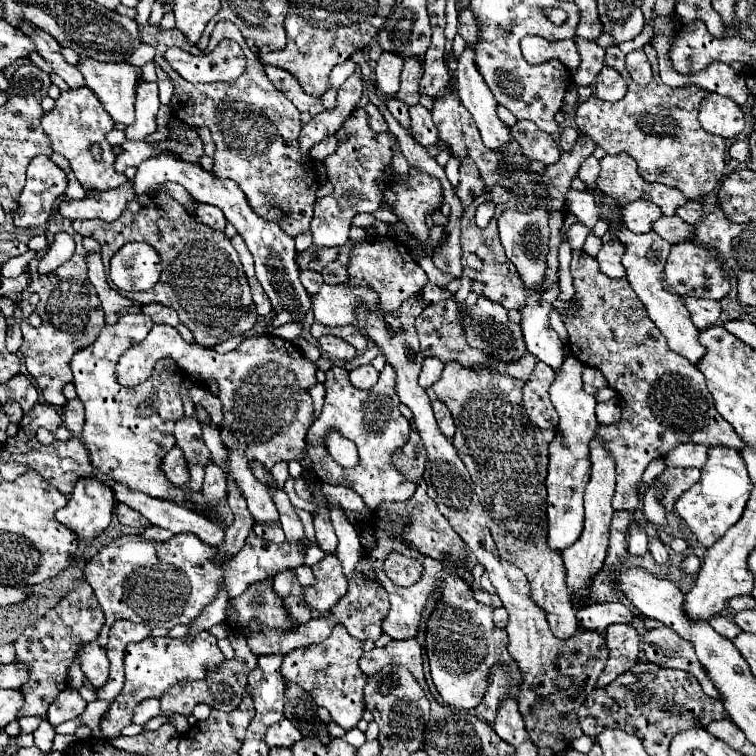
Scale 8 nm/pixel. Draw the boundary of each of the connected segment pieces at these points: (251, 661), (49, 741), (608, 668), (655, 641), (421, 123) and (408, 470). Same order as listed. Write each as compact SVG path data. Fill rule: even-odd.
M241 633L229 635L229 639L235 649L235 657L231 661L225 661L221 667L209 671L205 679L181 683L181 685L175 685L173 689L169 689L169 693L163 693L159 699L161 701L161 715L173 717L175 713L179 713L183 717L189 717L193 713L193 707L199 703L207 703L211 709L221 709L227 713L237 709L237 705L241 703L241 697L245 693L245 687L247 687L247 673L251 669L255 669L255 665L257 665L257 655L249 649L249 645ZM207 679L215 679L215 681L207 681Z
M43 719L39 723L39 727L33 731L33 737L35 737L35 745L43 751L49 751L51 745L53 745L53 737L55 737L55 727L49 725L47 719Z
M609 627L607 629L607 649L609 659L597 681L599 687L609 685L621 673L629 671L637 663L639 635L633 627Z
M661 625L661 627L657 627L657 629L645 631L645 635L643 635L643 651L645 651L645 655L647 655L647 661L653 661L653 663L657 663L657 665L661 665L661 667L667 665L667 667L671 667L671 669L689 671L691 675L697 677L697 681L699 681L699 685L703 687L703 693L705 693L705 695L709 695L709 697L713 697L713 699L721 699L721 697L717 697L717 689L713 689L713 683L709 681L709 675L705 673L705 669L701 669L701 663L697 661L697 655L695 655L693 645L691 645L689 641L681 639L681 637L679 637L677 633L673 633L669 627Z
M413 105L409 107L409 117L411 117L411 137L419 145L433 145L439 141L437 137L437 127L431 119L431 113L423 105Z
M411 431L407 445L395 453L395 465L409 481L417 481L425 471L425 461L427 457L419 433Z

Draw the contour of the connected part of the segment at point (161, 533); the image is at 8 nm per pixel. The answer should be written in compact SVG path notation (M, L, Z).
M151 525L151 527L147 527L147 529L143 531L143 537L145 537L145 539L149 539L149 541L167 541L167 539L171 539L171 537L173 537L173 531Z

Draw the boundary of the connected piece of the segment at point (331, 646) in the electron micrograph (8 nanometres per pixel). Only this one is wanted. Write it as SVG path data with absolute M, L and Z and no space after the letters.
M337 625L325 641L317 645L293 649L291 653L287 653L281 665L283 681L289 685L303 687L313 697L313 701L319 707L325 707L331 713L331 719L339 723L345 731L357 727L365 711L363 687L367 683L367 675L359 669L359 663L357 663L363 653L361 647L363 647L361 641L357 641L355 637L349 637L347 629L343 625Z

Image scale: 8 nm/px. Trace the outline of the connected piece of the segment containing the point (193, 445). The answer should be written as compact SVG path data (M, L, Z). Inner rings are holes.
M181 417L177 421L175 431L173 431L177 445L183 449L191 479L189 479L189 493L197 493L203 485L203 471L205 471L205 461L211 459L209 449L205 447L203 435L201 435L201 423L195 417Z

